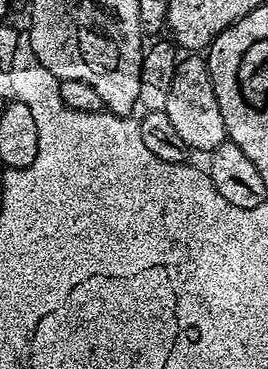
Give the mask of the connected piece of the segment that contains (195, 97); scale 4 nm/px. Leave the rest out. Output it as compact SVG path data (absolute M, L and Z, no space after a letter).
M186 55L179 60L164 112L168 119L172 119L172 127L176 127L176 131L184 139L187 150L199 149L203 155L209 155L228 139L224 115L220 115L220 103L216 99L216 91L210 78L210 67L205 56Z

